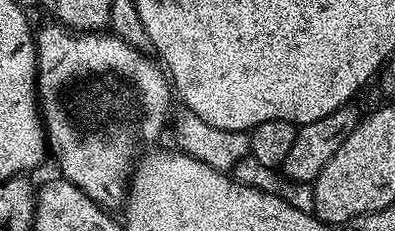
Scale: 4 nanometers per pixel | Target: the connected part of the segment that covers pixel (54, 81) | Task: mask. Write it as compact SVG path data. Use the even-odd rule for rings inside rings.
M58 22L50 23L35 32L35 53L39 63L37 95L50 155L55 155L63 171L60 172L62 179L85 190L85 194L101 207L115 210L118 204L120 207L124 203L129 192L136 159L135 147L142 140L147 144L153 143L162 134L163 127L168 127L167 111L171 108L171 96L173 100L172 81L150 55L147 57L140 49L121 42L119 36L106 31L77 33Z

